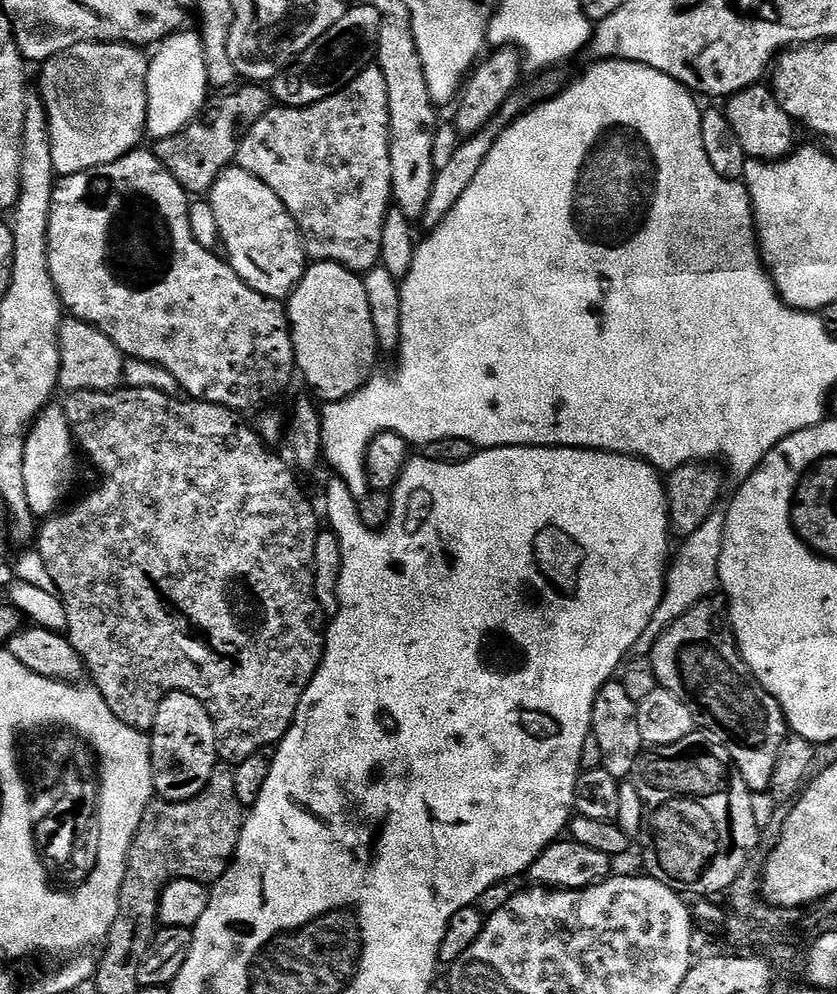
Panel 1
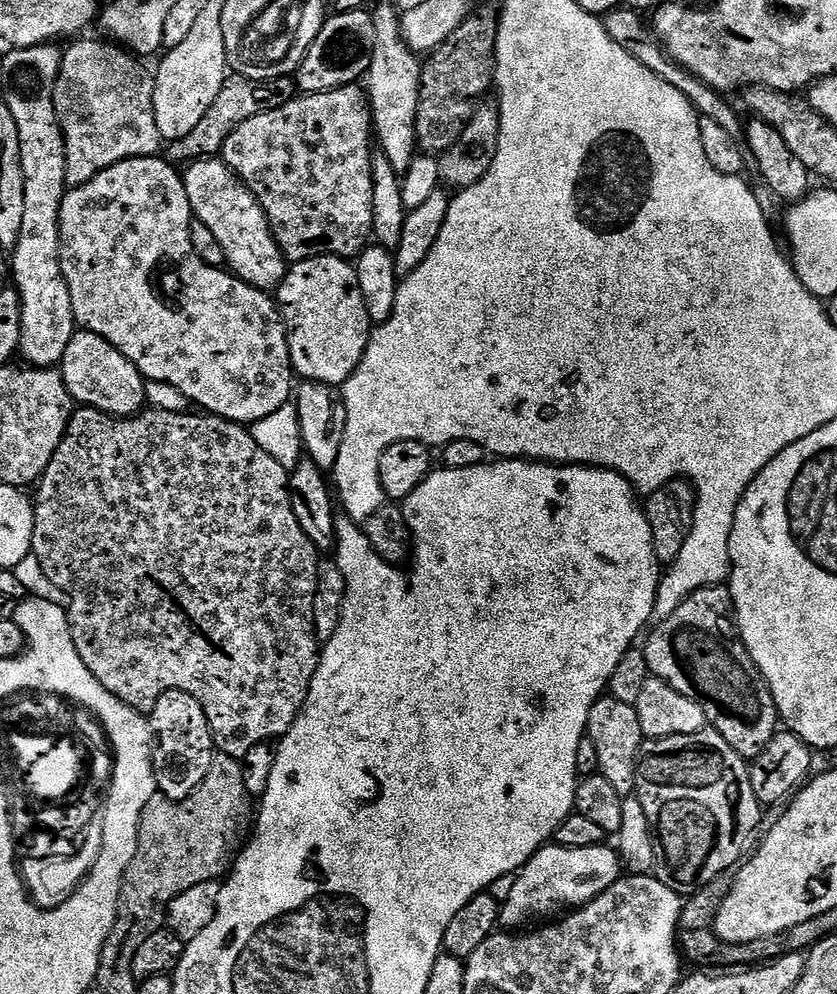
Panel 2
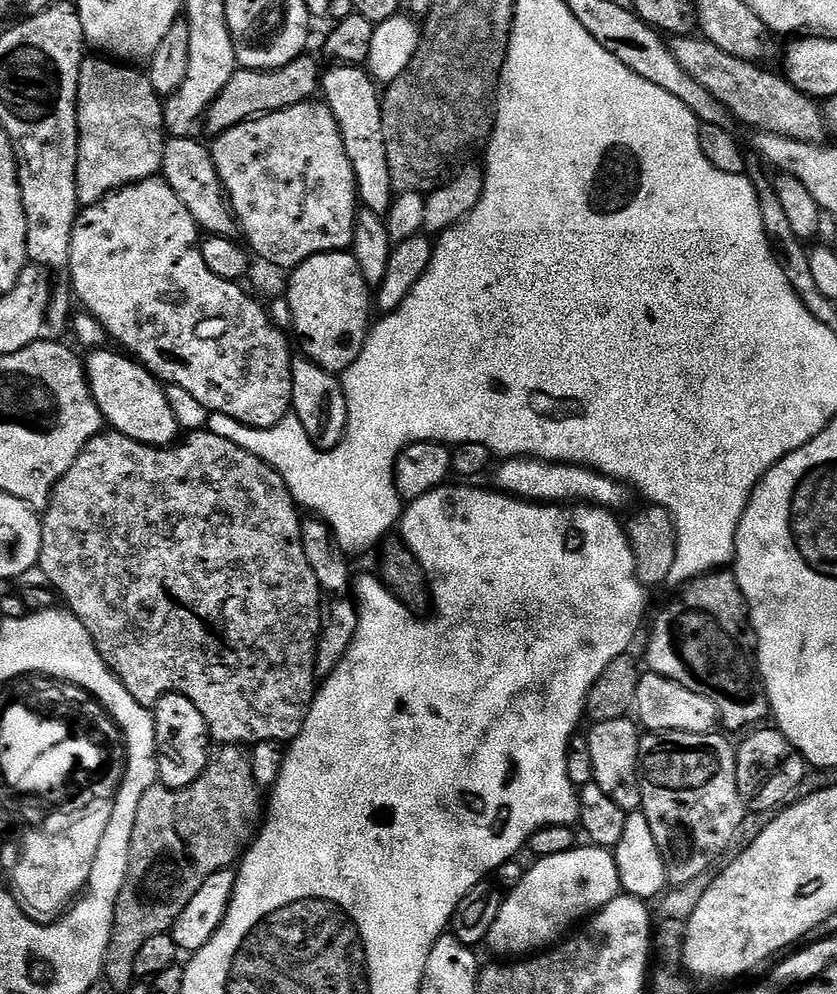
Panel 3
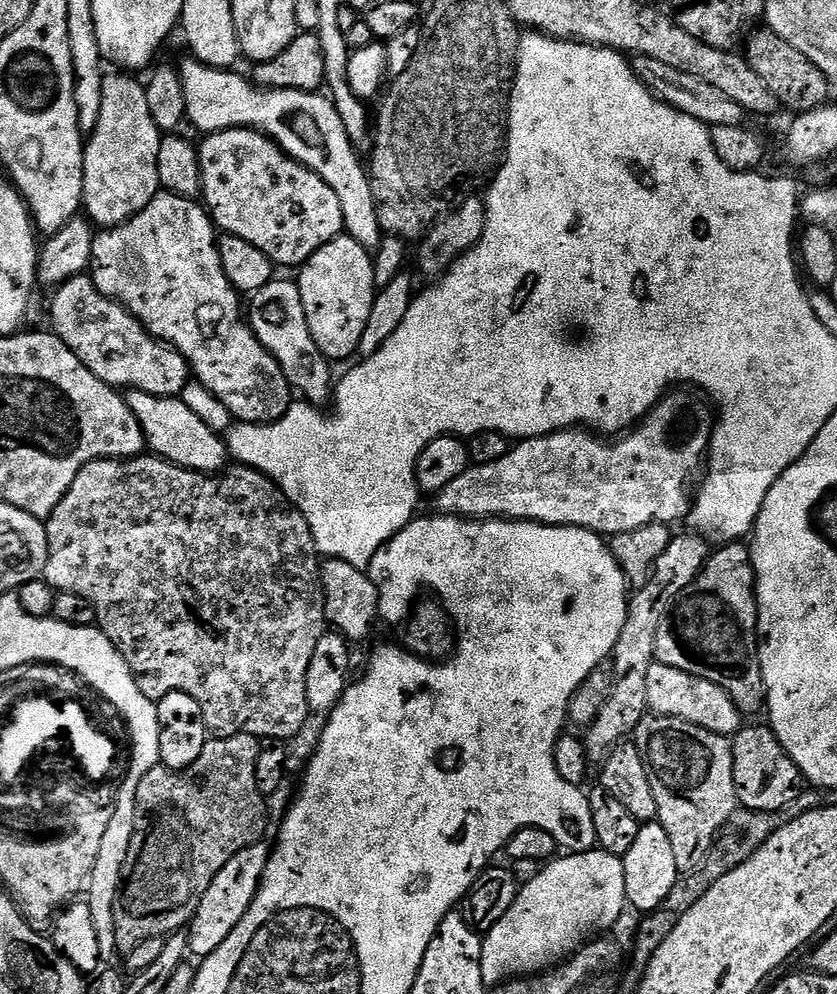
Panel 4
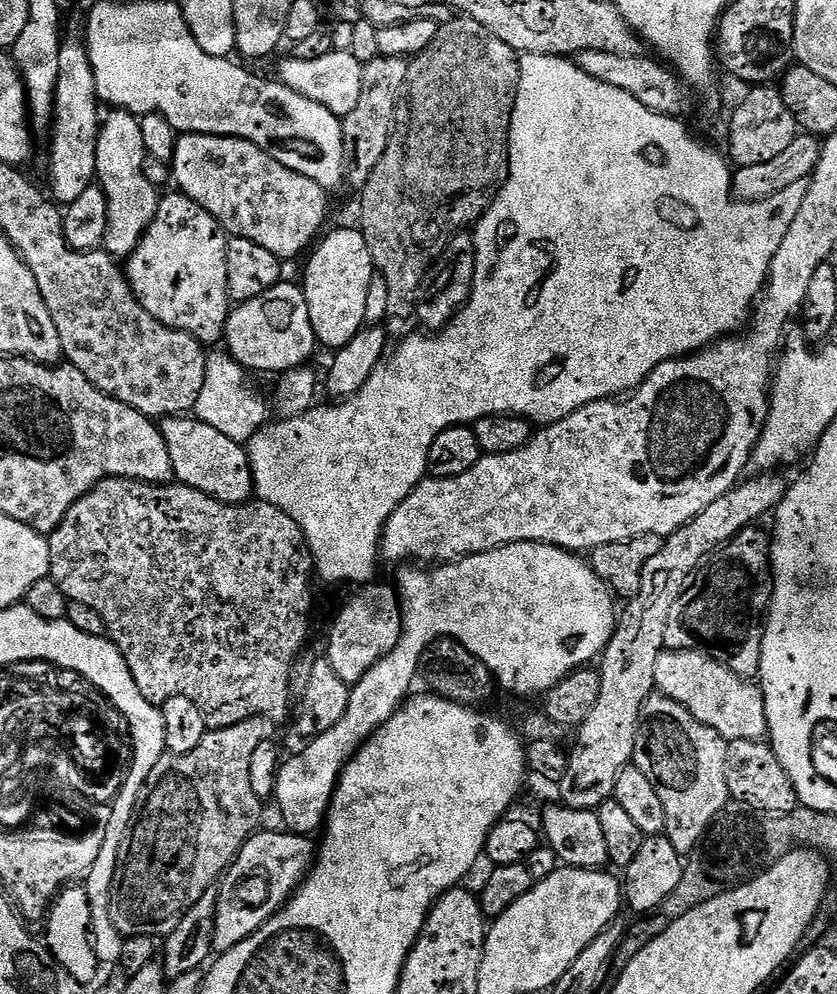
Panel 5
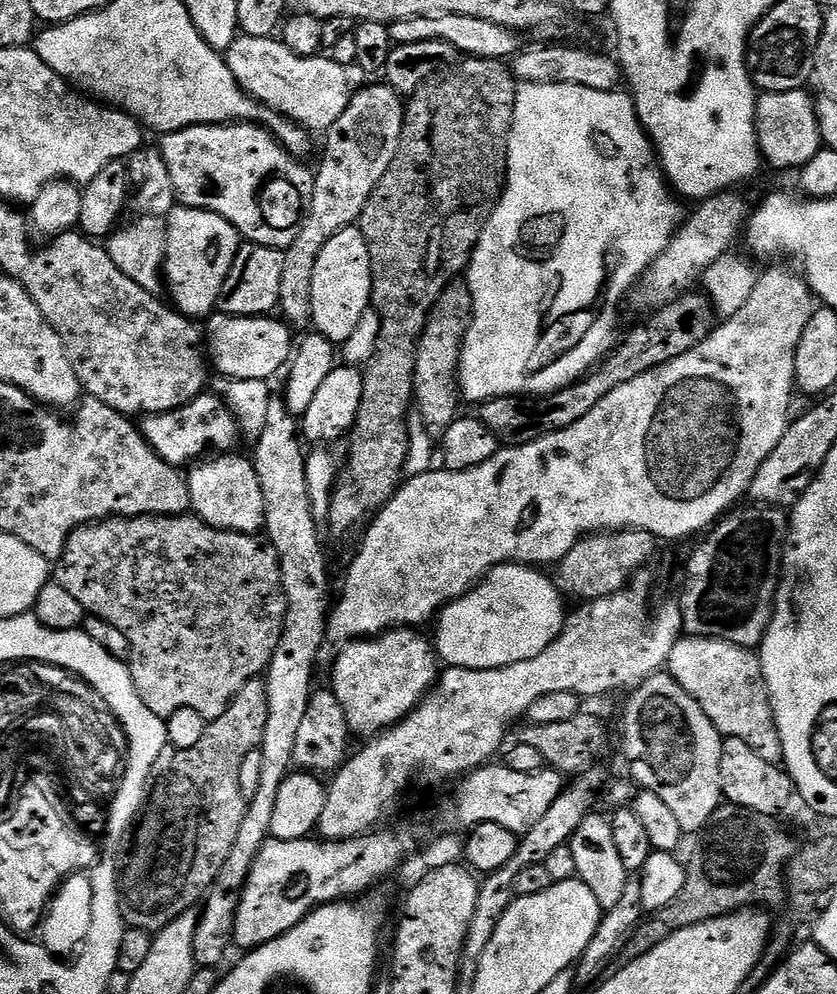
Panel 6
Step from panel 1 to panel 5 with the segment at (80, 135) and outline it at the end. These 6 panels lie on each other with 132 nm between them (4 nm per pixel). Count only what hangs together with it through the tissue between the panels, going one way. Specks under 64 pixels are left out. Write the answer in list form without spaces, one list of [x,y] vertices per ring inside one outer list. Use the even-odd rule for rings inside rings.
[[[112,110],[109,113],[109,116],[107,113],[103,117],[96,147],[96,180],[98,187],[106,194],[108,203],[108,225],[102,248],[113,258],[127,258],[155,218],[161,197],[156,196],[157,185],[152,184],[144,173],[144,162],[149,154],[142,142],[139,119],[123,110]]]

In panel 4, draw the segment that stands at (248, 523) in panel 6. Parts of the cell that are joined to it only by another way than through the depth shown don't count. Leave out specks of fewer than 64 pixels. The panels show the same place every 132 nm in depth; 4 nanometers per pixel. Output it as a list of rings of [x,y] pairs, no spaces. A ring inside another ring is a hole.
[[[129,391],[126,399],[129,410],[142,426],[147,447],[160,459],[195,472],[216,474],[225,469],[230,458],[227,443],[219,433],[204,424],[180,398]]]

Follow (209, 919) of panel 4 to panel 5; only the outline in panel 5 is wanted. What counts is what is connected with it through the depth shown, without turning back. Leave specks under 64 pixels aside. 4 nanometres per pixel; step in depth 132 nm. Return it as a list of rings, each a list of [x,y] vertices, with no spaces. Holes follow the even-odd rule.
[[[291,830],[257,831],[242,846],[228,871],[218,884],[220,897],[214,922],[213,953],[234,950],[238,942],[246,942],[272,916],[275,916],[304,883],[314,863],[314,844],[304,834]]]

